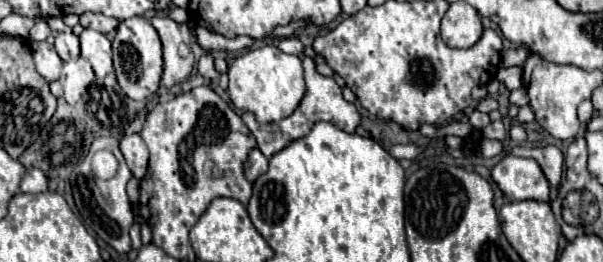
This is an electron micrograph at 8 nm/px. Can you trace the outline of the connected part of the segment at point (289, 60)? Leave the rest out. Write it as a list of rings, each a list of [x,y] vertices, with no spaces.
[[[264,45],[258,49],[246,51],[230,65],[228,77],[230,77],[228,95],[232,103],[242,111],[254,113],[260,123],[280,121],[288,117],[298,107],[298,103],[306,93],[302,61],[296,55],[282,53],[274,45]]]

